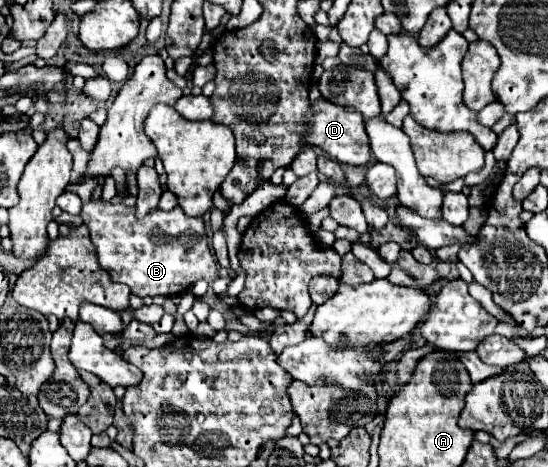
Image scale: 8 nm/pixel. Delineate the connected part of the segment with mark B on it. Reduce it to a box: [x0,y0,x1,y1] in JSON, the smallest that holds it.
[80,198,218,298]

